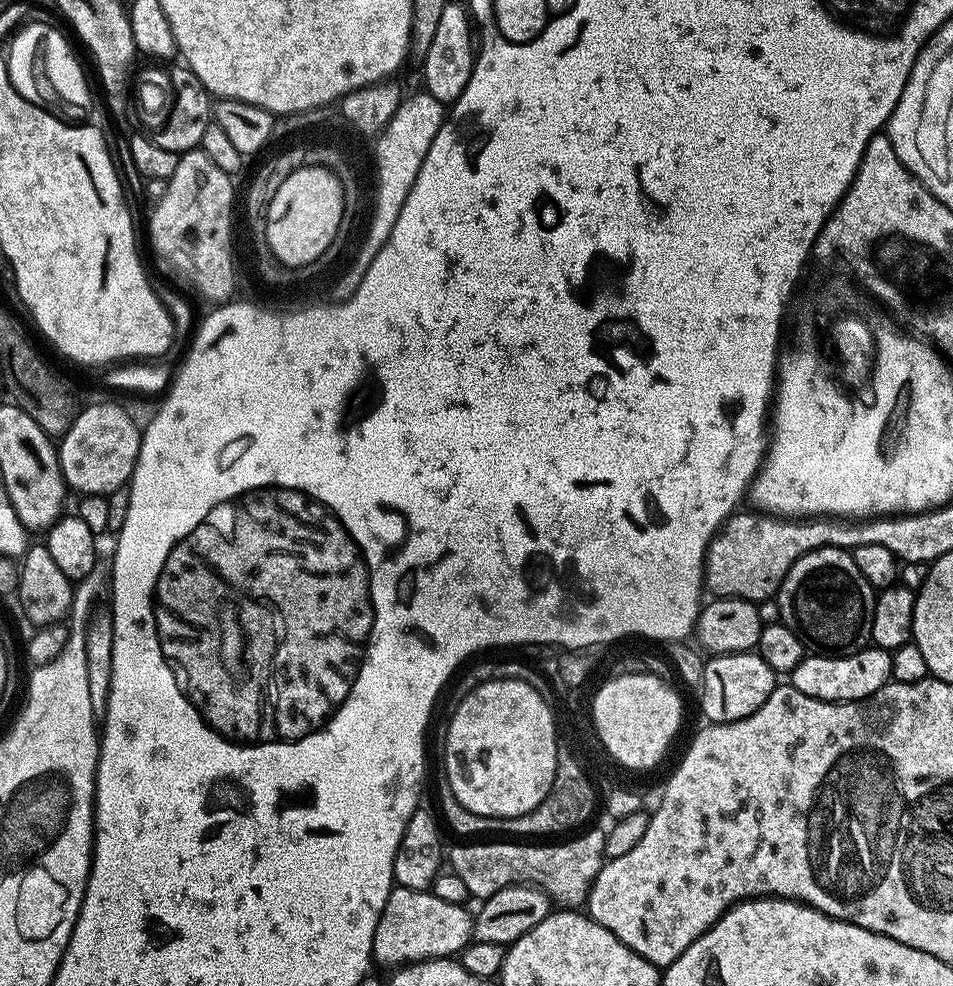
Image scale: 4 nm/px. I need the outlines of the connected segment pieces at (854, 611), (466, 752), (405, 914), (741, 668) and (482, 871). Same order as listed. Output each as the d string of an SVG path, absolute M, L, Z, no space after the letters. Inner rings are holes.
M819 548L794 562L782 582L775 600L780 604L780 619L794 630L805 645L824 654L848 656L869 647L872 615L877 589L862 578L847 548Z
M487 680L470 694L461 695L459 701L444 736L442 768L455 798L474 814L502 819L534 810L550 794L555 778L556 724L551 705L534 686L521 680Z
M393 887L392 893L386 898L386 906L382 910L382 918L378 918L378 926L374 930L374 946L372 959L377 965L392 964L403 966L415 964L417 960L435 960L437 958L452 958L464 951L473 939L471 911L467 912L464 904L442 902L430 890L419 892L409 888Z
M759 651L726 652L716 654L704 665L704 688L701 690L701 708L705 721L714 724L738 722L766 702L778 683L777 673L761 658Z
M592 828L585 836L577 840L568 840L565 844L544 844L548 842L520 842L524 844L466 844L470 842L458 842L452 849L447 849L446 860L450 863L450 870L466 882L466 890L469 897L483 902L488 900L498 890L508 888L512 884L530 884L543 889L557 905L572 910L583 905L588 898L588 891L592 888L594 878L600 872L600 867L606 863L604 858L604 833L605 829Z

